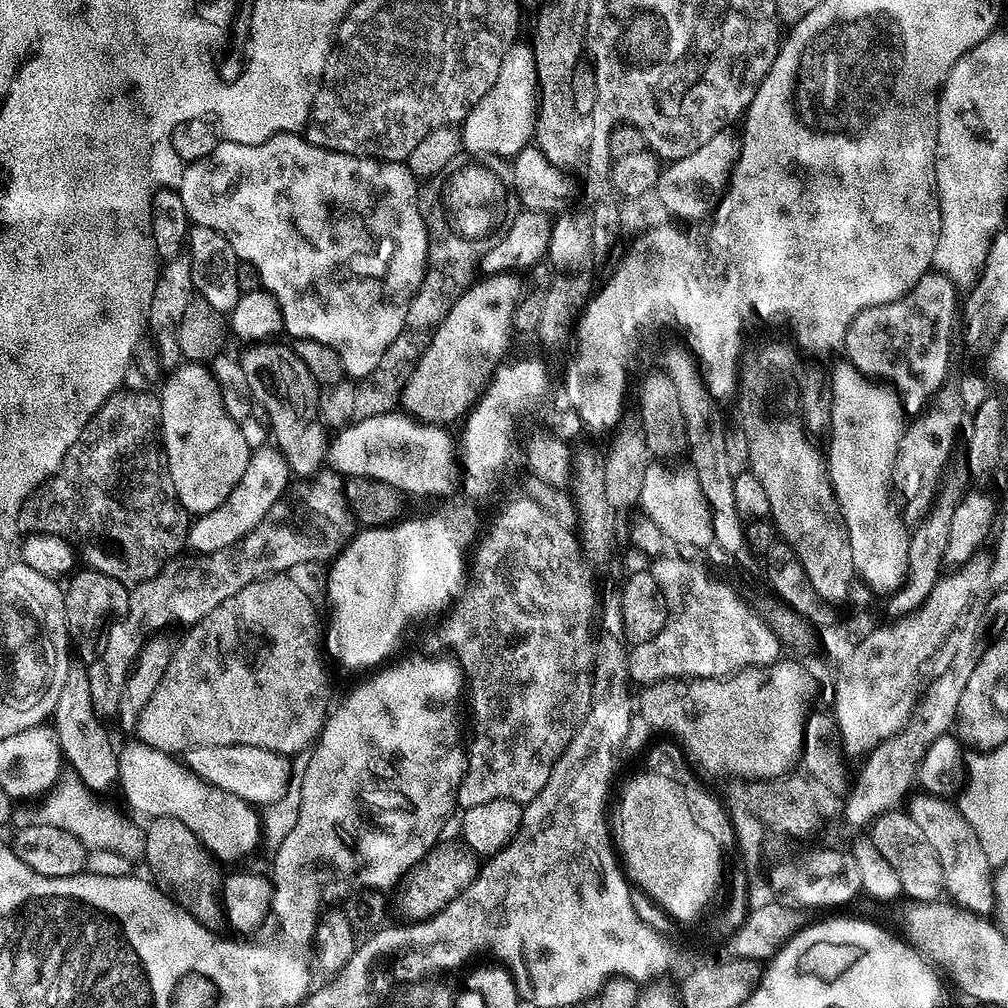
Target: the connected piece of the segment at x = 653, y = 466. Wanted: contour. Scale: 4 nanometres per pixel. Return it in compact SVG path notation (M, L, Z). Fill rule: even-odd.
M664 462L649 463L642 483L639 509L662 530L669 541L676 544L696 546L712 535L712 510L698 486L696 471L691 466L676 468L671 472L669 465Z

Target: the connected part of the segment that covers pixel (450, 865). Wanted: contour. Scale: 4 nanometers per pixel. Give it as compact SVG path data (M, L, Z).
M463 842L456 844L437 843L435 848L426 853L424 859L408 871L407 876L399 881L400 893L396 896L396 904L405 921L417 922L429 920L443 910L460 892L466 890L476 879L478 873L478 857Z

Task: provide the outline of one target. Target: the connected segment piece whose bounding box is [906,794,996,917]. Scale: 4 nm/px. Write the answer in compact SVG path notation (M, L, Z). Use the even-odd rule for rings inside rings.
M913 795L907 801L906 811L914 818L914 822L918 822L918 830L926 834L926 842L934 846L934 854L938 854L938 862L942 862L944 884L951 903L976 912L980 916L991 917L996 905L992 885L994 866L983 852L982 842L978 842L978 834L974 834L974 826L970 826L966 818L962 818L959 807L951 799L943 796L919 795Z

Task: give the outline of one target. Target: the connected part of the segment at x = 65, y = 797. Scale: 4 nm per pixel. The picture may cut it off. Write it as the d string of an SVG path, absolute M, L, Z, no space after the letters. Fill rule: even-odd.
M66 776L57 779L47 795L39 801L41 804L36 809L17 807L14 812L15 819L20 822L27 821L29 824L58 826L58 830L70 830L70 834L74 834L74 838L78 838L78 842L82 842L89 850L97 848L100 852L117 852L128 860L139 861L144 854L144 828L136 825L131 820L131 815L123 816L114 805L99 800L101 797L88 788L79 776Z

